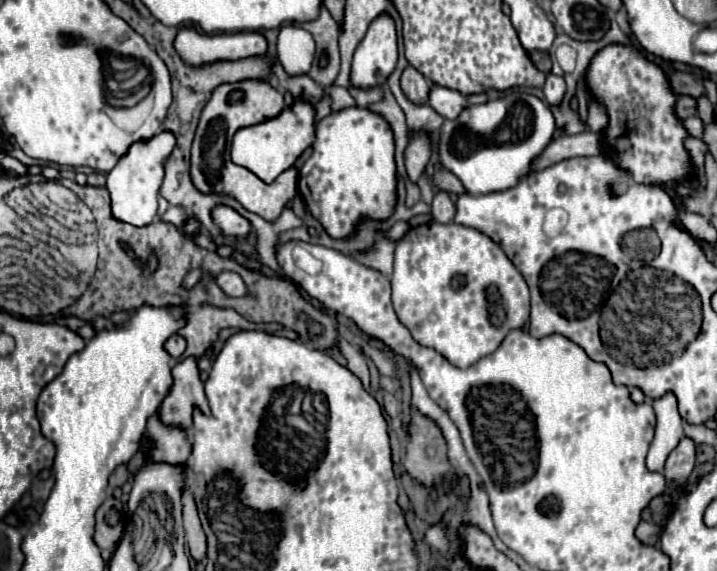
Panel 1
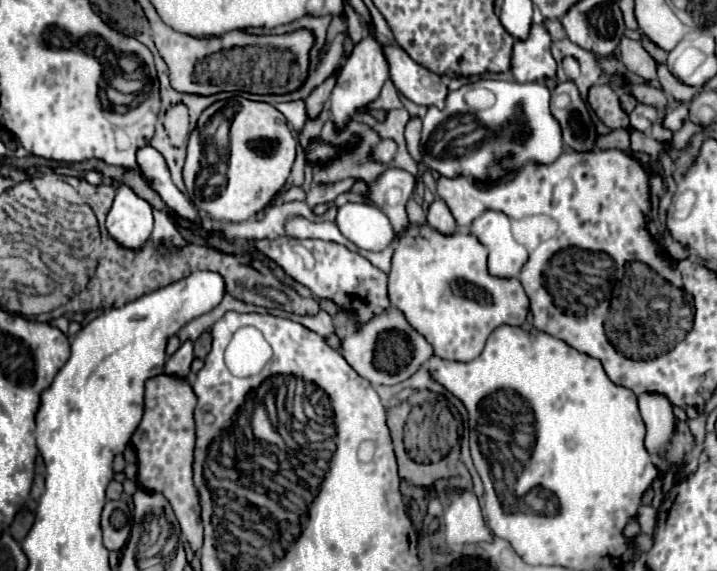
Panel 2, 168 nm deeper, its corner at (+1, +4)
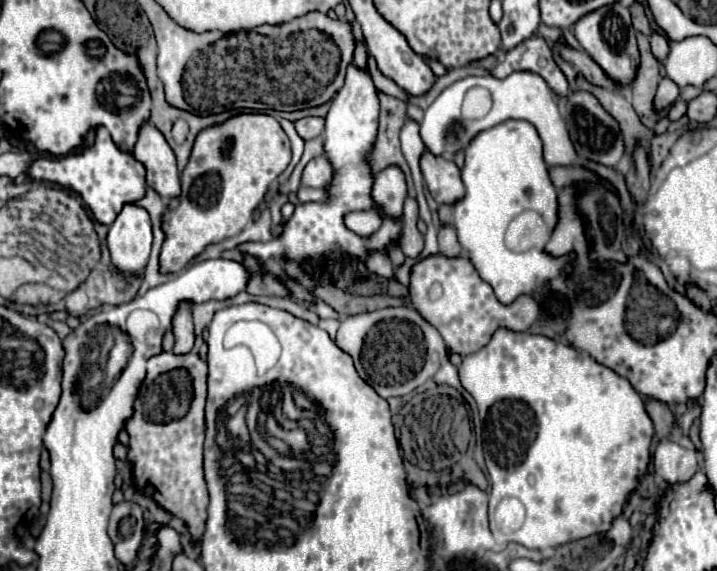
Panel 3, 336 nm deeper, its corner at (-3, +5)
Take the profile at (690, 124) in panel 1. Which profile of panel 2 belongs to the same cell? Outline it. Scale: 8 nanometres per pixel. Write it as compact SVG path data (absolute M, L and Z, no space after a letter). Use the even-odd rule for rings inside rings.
M679 104L677 108L673 108L673 110L667 112L667 116L665 116L665 128L669 128L671 132L675 132L675 130L681 128L683 120L687 120L687 106Z

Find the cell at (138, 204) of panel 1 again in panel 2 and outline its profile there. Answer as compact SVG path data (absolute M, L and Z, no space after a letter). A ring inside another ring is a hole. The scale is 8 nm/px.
M121 184L105 226L121 248L141 250L153 230L153 208L129 186Z

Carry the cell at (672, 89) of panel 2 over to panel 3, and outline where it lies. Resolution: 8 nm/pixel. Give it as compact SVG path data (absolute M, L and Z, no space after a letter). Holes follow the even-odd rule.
M653 33L649 41L651 41L651 51L653 51L655 59L659 63L665 63L665 57L669 55L669 49L671 49L669 43L667 43L667 39L663 35L659 35L659 33Z

